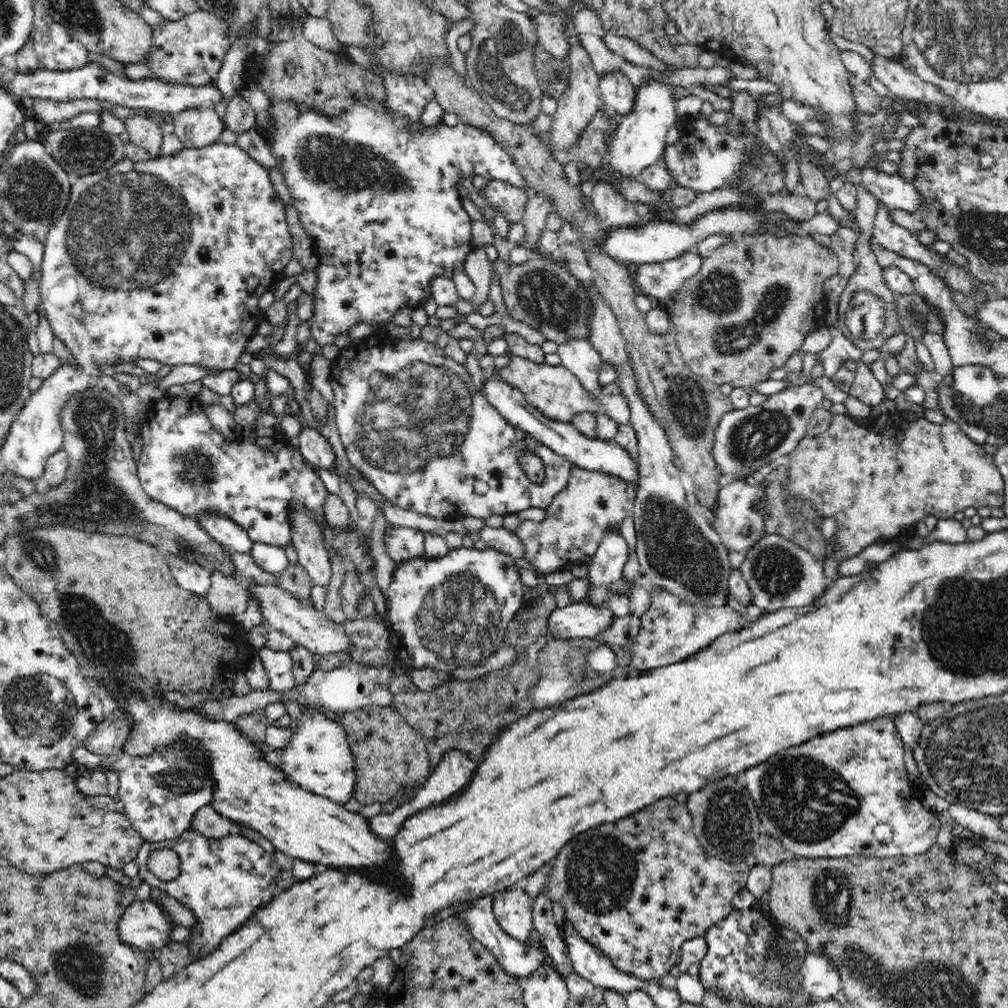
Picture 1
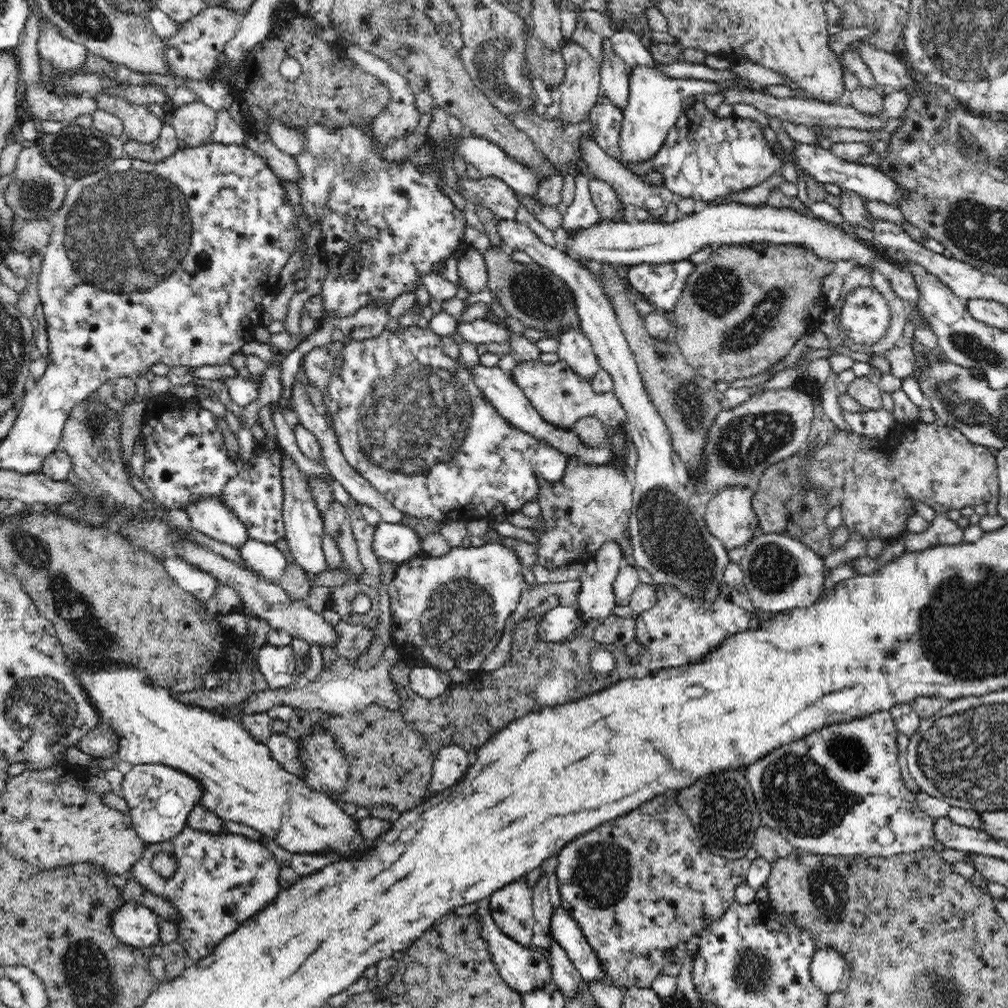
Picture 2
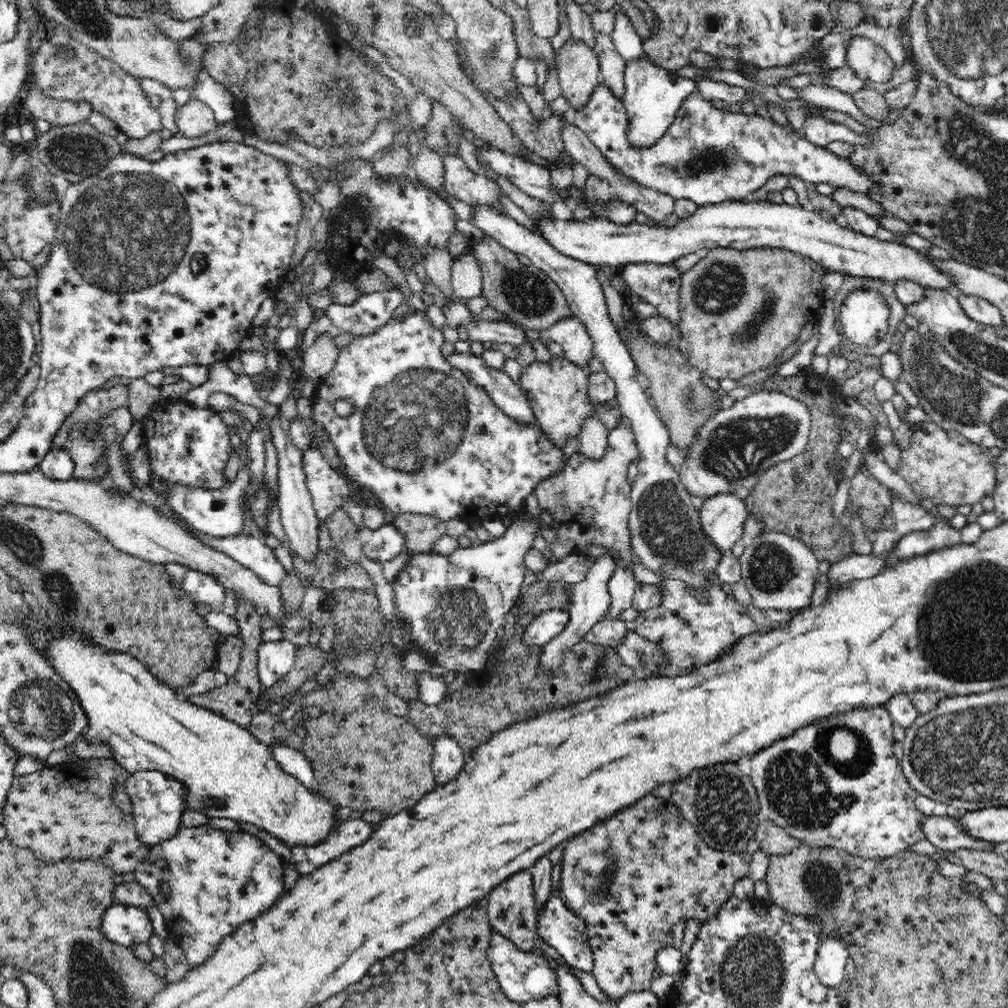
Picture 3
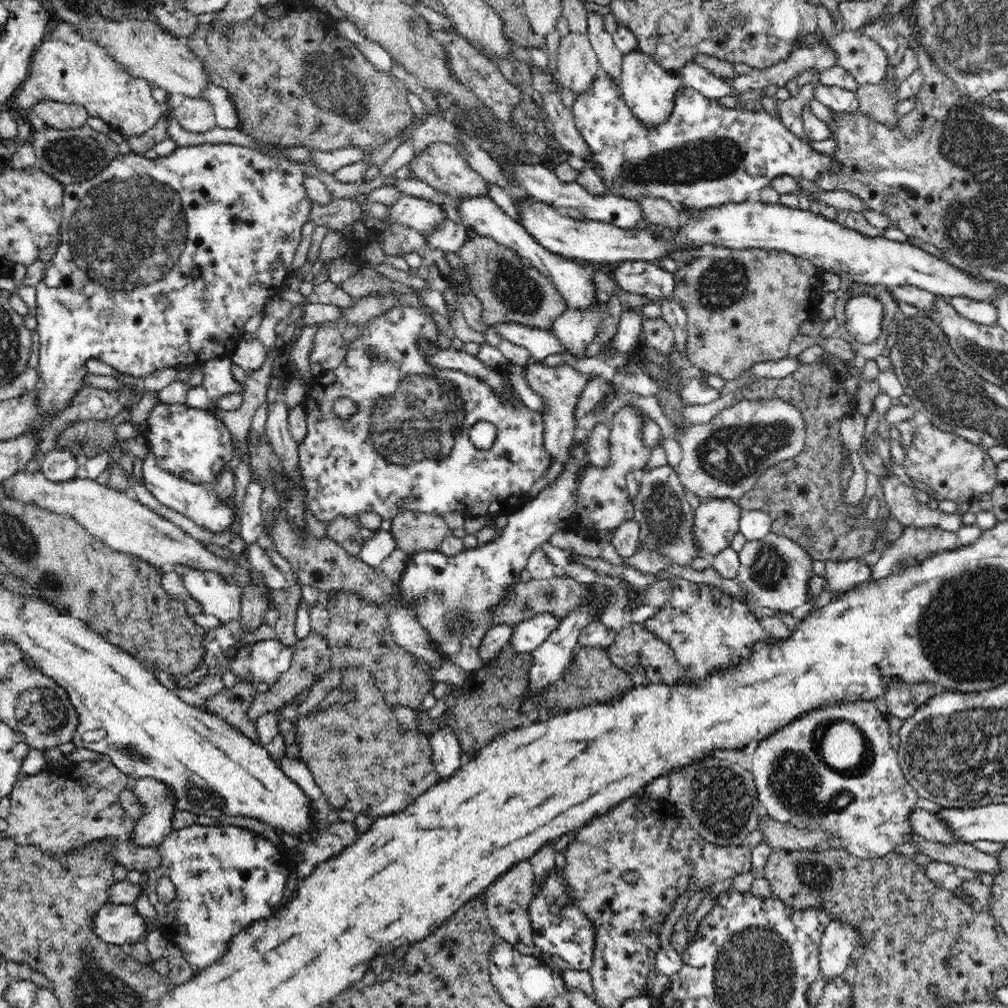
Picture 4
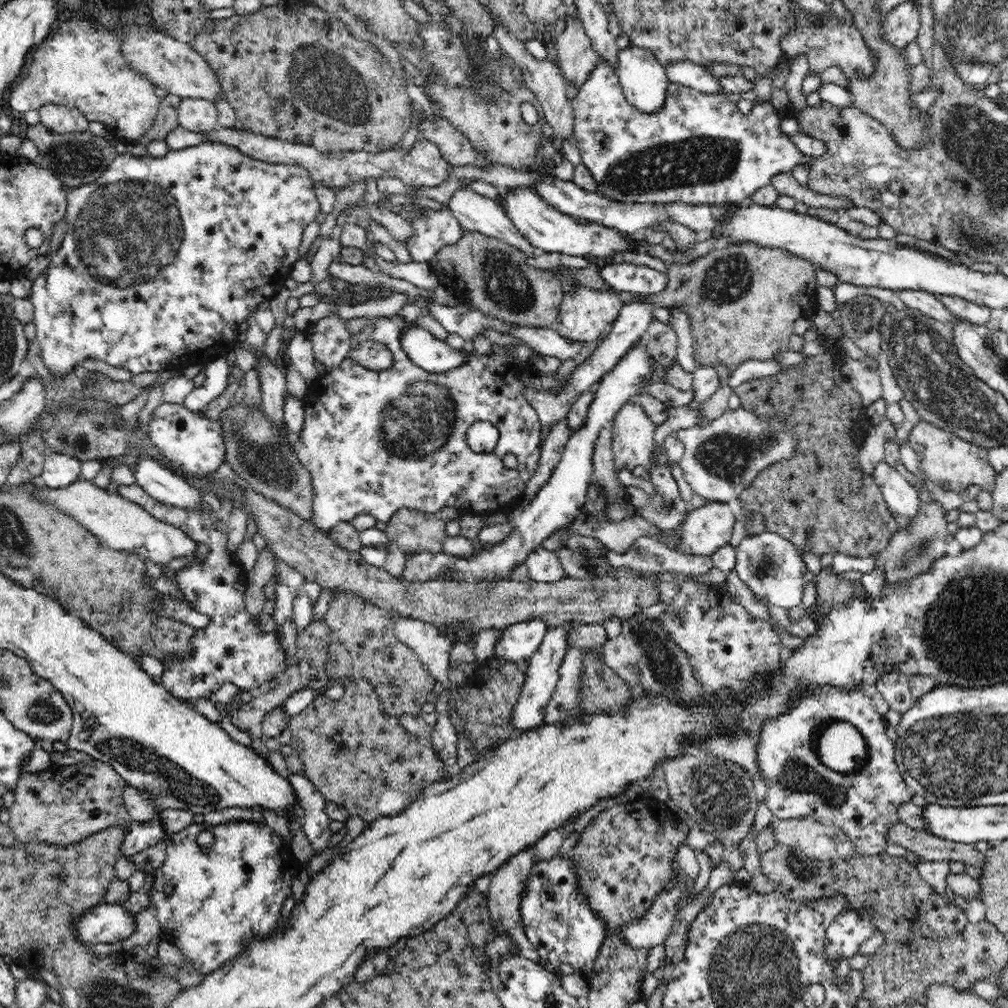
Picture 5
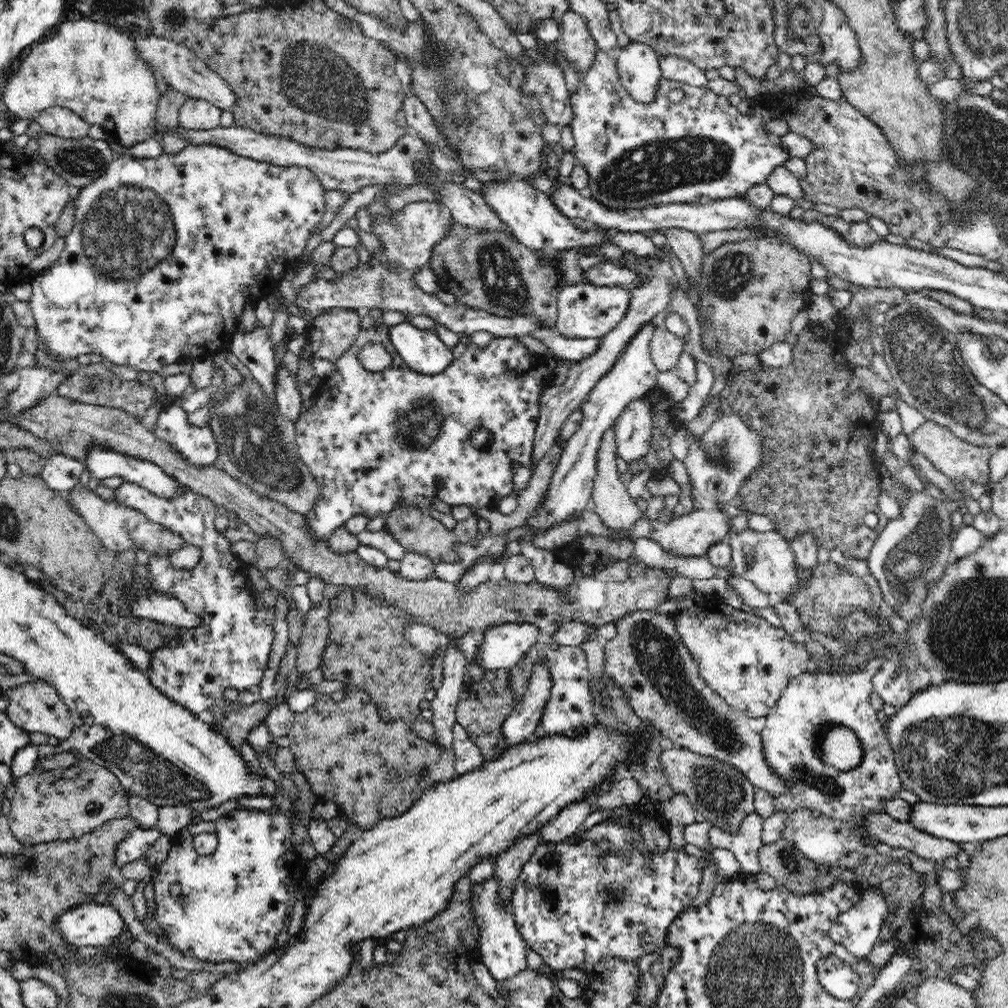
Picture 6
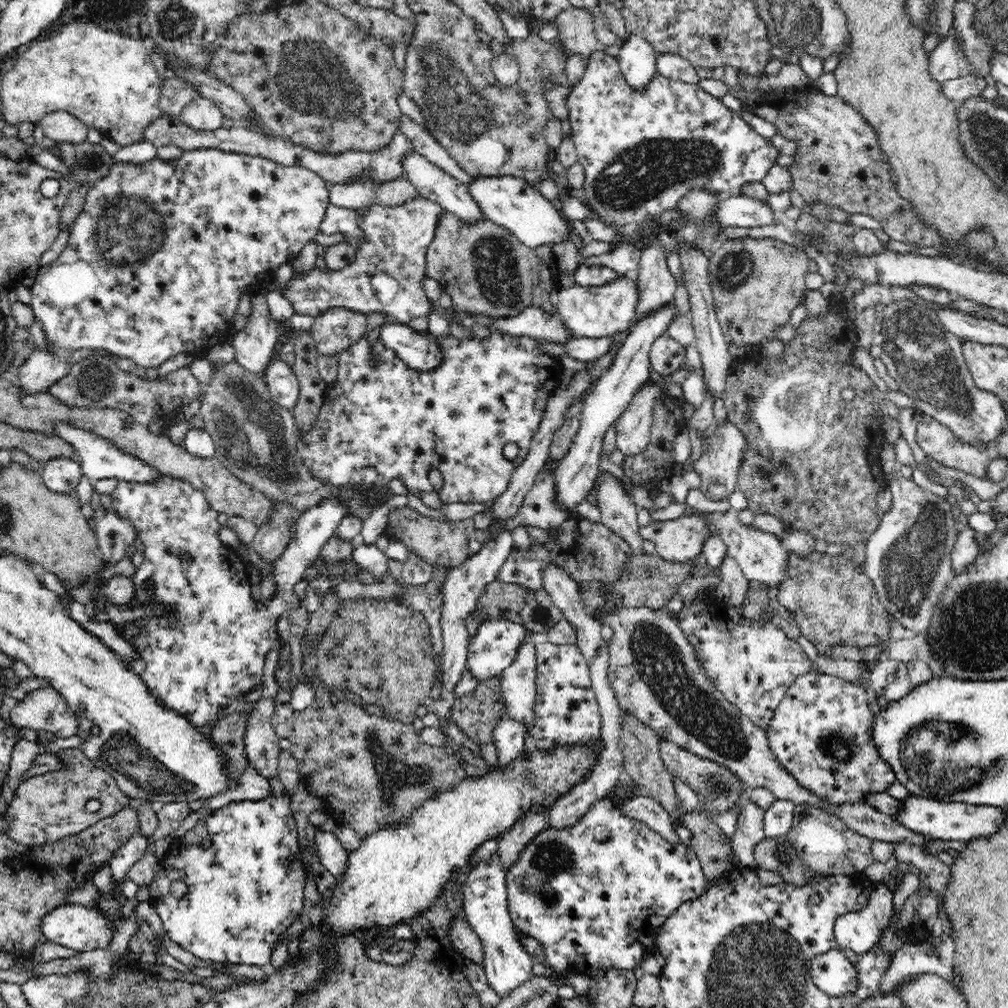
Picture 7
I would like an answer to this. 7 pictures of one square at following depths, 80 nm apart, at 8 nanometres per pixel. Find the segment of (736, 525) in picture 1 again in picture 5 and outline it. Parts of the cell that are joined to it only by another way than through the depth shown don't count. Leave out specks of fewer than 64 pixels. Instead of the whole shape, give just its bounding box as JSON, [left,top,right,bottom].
[680,501,736,556]

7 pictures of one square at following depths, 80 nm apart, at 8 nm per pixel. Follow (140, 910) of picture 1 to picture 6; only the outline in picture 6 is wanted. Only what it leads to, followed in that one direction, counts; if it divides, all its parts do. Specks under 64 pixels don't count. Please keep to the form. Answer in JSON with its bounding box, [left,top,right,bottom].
[57,902,125,948]

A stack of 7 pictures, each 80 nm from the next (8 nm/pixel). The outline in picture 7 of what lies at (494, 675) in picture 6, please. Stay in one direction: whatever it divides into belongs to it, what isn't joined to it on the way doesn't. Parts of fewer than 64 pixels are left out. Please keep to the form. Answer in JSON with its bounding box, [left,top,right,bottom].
[451,676,506,764]

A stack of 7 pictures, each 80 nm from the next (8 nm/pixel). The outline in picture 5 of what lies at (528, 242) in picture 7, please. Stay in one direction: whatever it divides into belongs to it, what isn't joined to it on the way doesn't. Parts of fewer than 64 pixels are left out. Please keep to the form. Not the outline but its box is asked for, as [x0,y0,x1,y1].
[501,186,630,260]

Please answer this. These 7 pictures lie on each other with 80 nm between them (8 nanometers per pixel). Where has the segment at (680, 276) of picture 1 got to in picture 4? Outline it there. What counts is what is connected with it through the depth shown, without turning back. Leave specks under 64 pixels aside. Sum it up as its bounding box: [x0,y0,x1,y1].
[611,261,688,358]

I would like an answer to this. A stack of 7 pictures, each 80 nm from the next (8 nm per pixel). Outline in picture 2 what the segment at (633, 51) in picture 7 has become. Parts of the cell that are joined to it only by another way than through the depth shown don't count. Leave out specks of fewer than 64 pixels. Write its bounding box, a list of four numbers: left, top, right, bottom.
[619,66,750,165]

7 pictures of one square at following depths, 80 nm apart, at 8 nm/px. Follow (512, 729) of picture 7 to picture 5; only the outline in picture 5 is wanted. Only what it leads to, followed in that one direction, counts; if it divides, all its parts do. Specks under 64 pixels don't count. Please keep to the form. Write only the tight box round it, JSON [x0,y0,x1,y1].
[512,622,577,733]

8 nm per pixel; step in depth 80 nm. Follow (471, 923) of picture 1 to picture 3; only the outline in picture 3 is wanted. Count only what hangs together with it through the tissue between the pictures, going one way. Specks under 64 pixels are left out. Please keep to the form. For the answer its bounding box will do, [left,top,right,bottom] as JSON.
[487,930,560,1005]

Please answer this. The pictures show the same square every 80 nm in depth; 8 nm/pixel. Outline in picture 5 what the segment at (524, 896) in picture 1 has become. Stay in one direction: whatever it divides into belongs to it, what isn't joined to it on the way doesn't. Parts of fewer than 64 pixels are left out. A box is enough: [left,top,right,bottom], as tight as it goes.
[487,847,540,961]

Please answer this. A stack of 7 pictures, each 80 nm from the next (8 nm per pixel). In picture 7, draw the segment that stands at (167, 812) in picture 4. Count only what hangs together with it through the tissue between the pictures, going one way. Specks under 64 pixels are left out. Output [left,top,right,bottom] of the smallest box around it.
[110,833,149,886]

